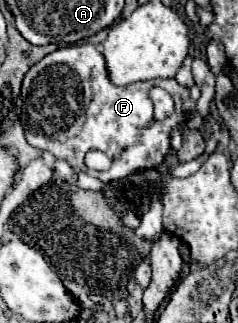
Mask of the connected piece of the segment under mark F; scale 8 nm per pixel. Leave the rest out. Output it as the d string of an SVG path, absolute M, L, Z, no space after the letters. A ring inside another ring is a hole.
M82 42L58 48L28 70L22 82L24 106L20 120L26 132L26 140L34 148L46 150L58 160L66 160L76 172L86 172L108 182L134 172L158 168L162 164L170 150L174 128L190 120L190 114L182 108L188 96L190 88L178 84L174 78L156 78L128 86L114 86L108 78L104 54L96 48L96 44ZM152 86L170 90L170 96L176 104L176 110L170 118L154 118L154 106L148 98ZM88 150L102 150L112 160L116 160L116 164L112 164L108 172L88 170L84 164L84 154Z

